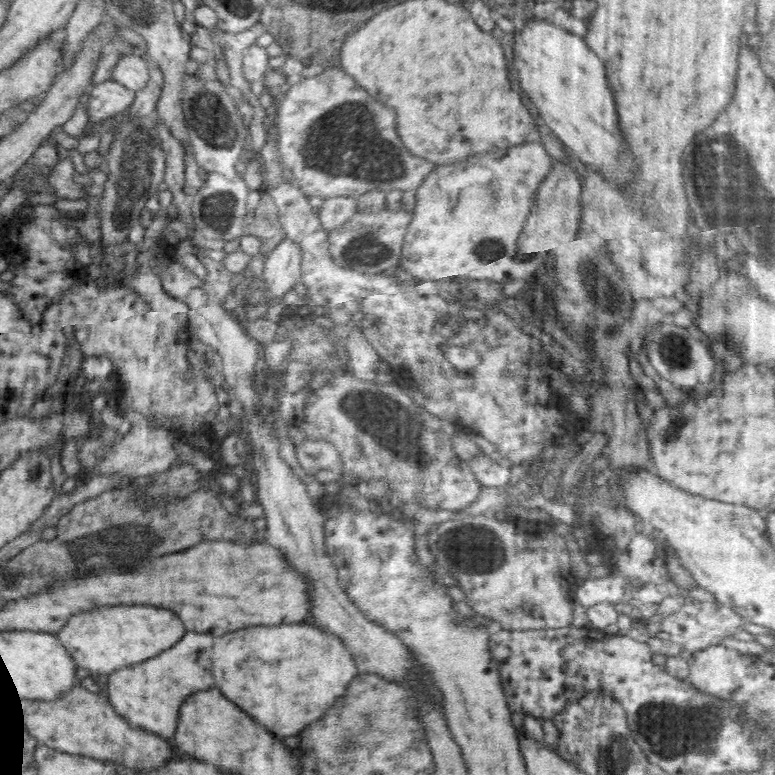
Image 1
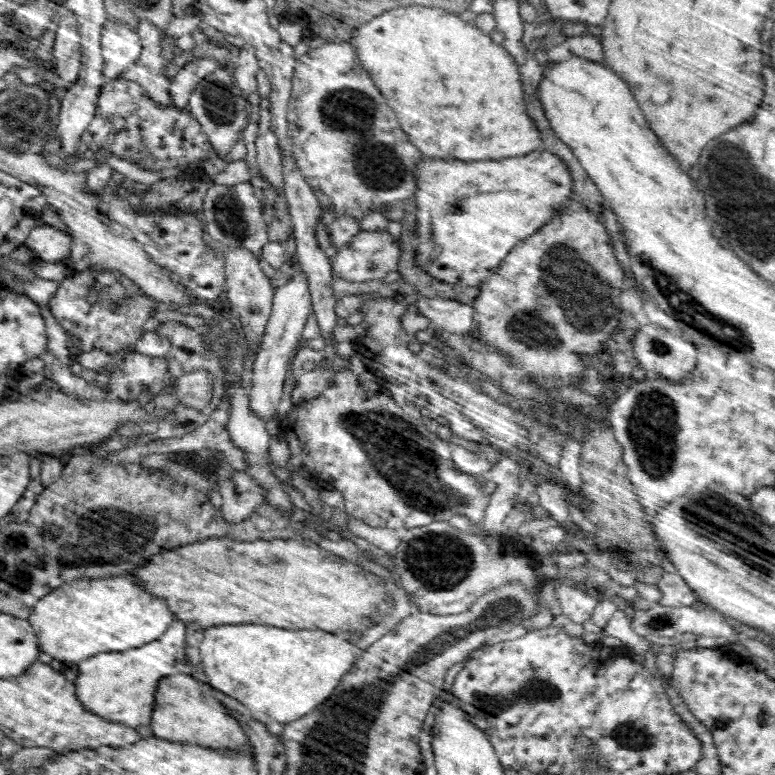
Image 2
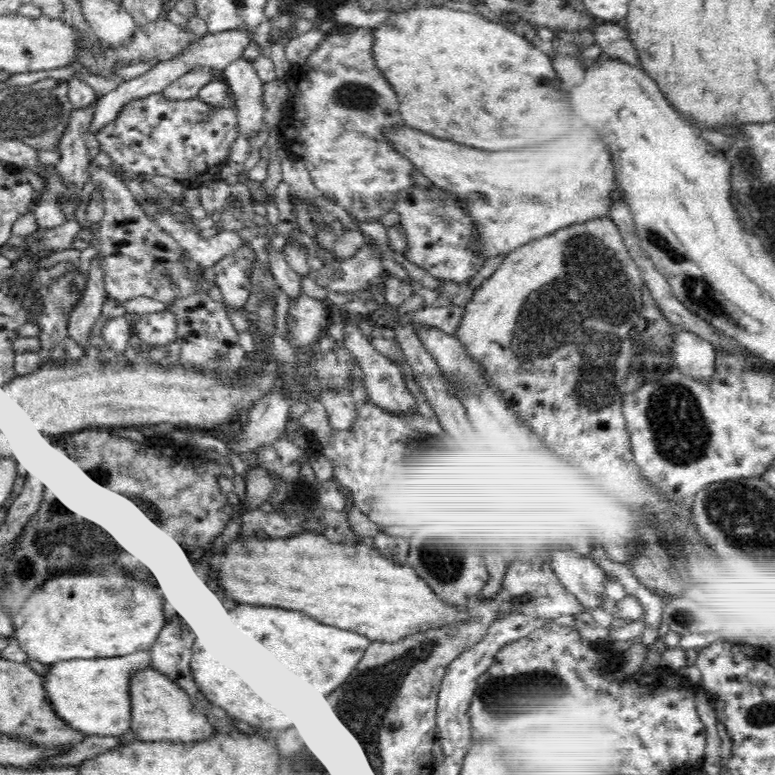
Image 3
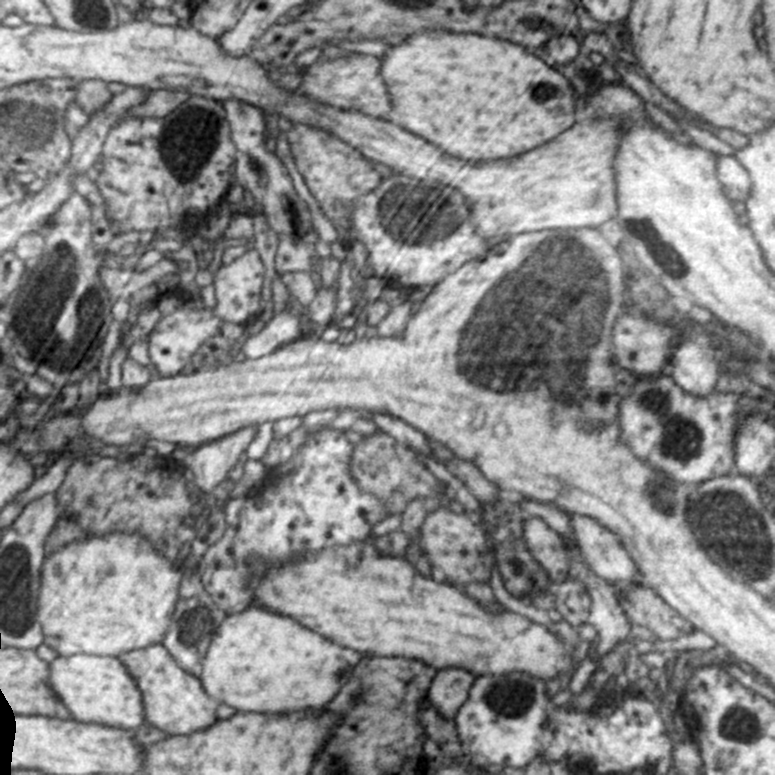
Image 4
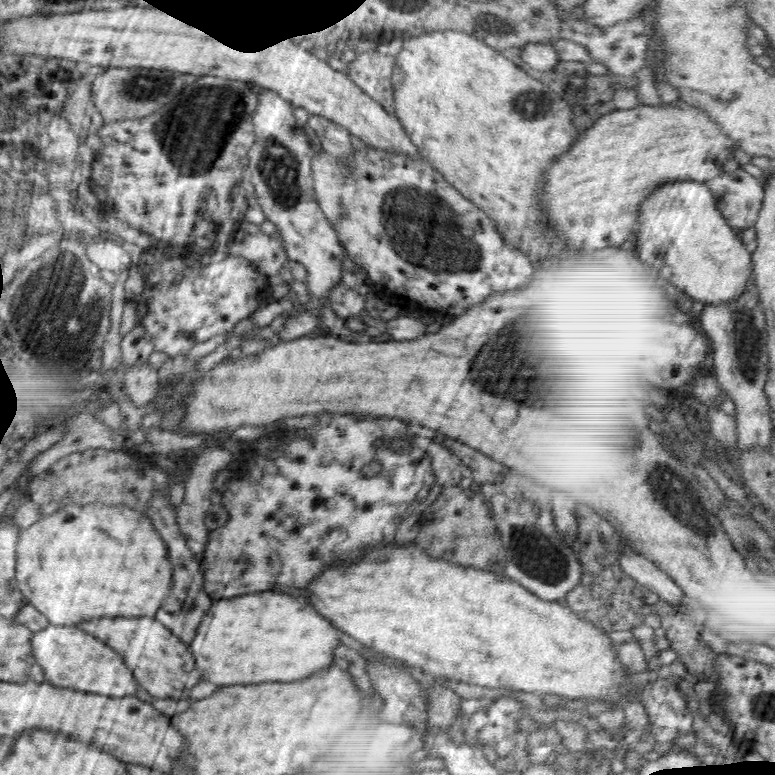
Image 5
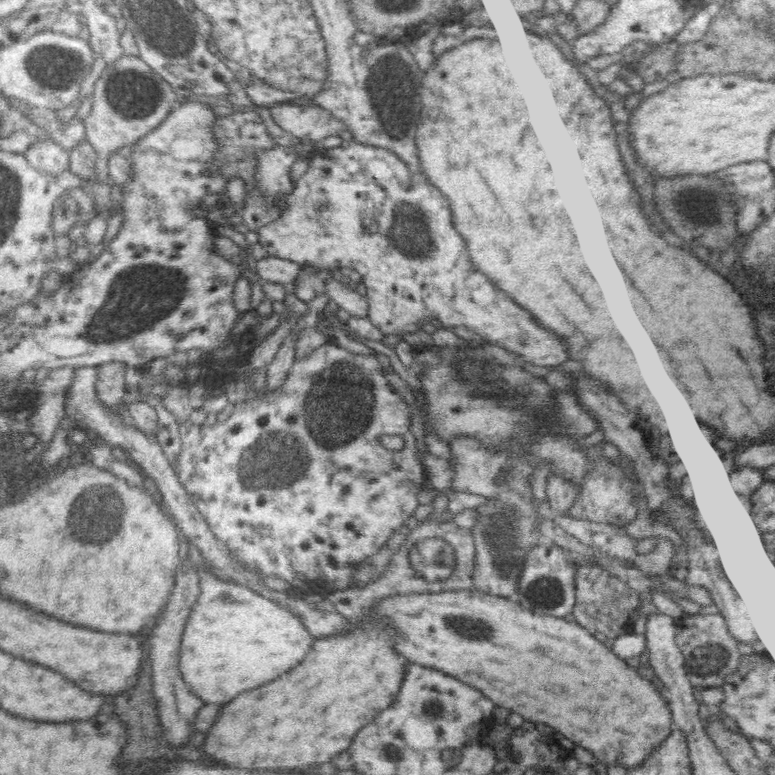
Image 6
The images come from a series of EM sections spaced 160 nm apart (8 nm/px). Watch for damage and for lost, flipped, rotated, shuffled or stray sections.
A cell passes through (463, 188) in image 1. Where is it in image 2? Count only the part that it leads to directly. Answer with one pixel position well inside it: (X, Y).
(471, 214)

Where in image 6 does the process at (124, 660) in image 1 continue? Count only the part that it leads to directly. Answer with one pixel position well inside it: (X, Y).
(85, 543)

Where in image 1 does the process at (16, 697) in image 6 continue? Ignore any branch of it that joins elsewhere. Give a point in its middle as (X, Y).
(152, 696)

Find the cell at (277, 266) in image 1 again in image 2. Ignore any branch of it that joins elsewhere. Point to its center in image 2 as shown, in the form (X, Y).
(292, 303)

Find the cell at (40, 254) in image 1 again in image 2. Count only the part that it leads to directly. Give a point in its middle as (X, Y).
(50, 245)

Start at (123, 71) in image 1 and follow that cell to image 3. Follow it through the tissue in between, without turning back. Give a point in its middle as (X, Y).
(113, 24)

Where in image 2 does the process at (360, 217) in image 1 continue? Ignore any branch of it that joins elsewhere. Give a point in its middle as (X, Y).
(371, 255)

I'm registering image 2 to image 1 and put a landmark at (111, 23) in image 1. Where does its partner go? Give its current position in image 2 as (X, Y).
(113, 8)

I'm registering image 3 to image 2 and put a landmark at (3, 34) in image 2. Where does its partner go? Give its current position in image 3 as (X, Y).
(11, 40)

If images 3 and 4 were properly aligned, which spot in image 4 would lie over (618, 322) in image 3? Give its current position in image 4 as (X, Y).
(594, 313)

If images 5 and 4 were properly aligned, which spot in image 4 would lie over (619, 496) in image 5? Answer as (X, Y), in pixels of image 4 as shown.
(602, 499)

